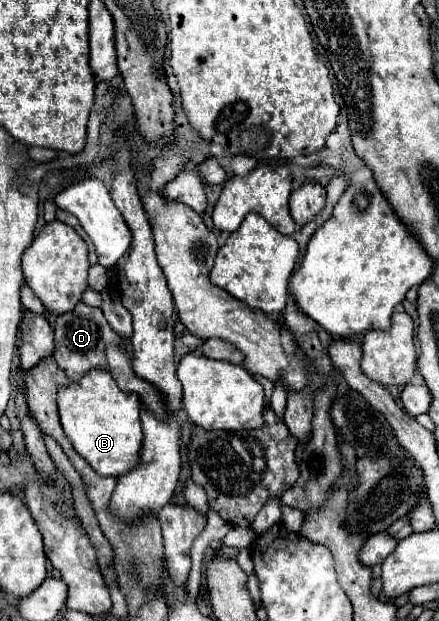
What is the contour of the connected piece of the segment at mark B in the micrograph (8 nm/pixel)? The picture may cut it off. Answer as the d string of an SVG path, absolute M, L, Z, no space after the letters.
M106 368L90 370L80 380L60 386L56 402L60 424L68 440L94 472L100 476L118 478L138 462L138 452L142 446L140 396L122 392Z

